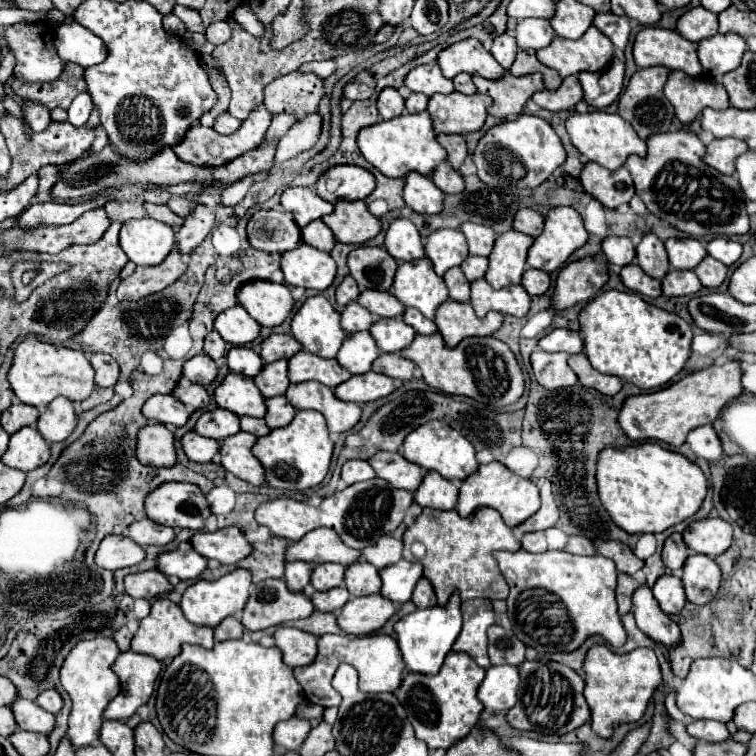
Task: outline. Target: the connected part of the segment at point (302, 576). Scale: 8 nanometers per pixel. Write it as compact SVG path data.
M289 562L285 564L285 574L283 580L291 592L303 592L309 588L309 578L311 578L313 566L307 562Z

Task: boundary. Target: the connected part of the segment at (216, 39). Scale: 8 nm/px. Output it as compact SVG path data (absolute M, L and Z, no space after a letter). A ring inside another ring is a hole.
M213 22L207 26L205 36L211 44L223 44L227 42L227 38L231 38L231 28L227 26L227 22Z

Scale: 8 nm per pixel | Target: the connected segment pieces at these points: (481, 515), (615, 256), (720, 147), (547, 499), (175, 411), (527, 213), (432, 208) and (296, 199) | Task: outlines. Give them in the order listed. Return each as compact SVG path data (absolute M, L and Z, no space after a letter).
M423 508L423 512L415 518L415 522L403 534L403 558L417 560L411 554L411 546L421 542L425 546L425 556L417 562L423 564L423 576L431 580L439 604L445 604L453 590L461 592L461 600L469 598L501 598L505 600L509 594L509 586L493 560L493 550L519 550L519 540L513 534L513 528L505 526L501 514L493 508L479 508L467 518L461 518L457 510L435 510Z
M607 236L601 244L601 250L605 252L609 264L615 264L615 266L627 266L635 258L635 246L629 238Z
M721 138L721 140L713 140L707 146L703 162L709 164L711 168L715 168L717 172L731 176L735 172L735 160L743 152L747 152L747 144L743 140Z
M547 480L547 484L541 486L541 508L531 518L527 518L523 524L515 526L515 530L517 530L517 534L547 530L557 522L557 518L559 518L559 510L555 506L555 500L551 494L551 482Z
M155 394L143 404L141 410L147 420L169 426L183 426L189 418L189 412L173 394Z
M521 208L513 218L513 228L535 238L543 230L543 216L531 208Z
M419 172L407 174L403 200L407 206L421 214L437 214L443 208L443 192L433 184L429 176Z
M285 188L281 194L281 206L293 214L301 228L333 212L333 204L319 198L311 188Z

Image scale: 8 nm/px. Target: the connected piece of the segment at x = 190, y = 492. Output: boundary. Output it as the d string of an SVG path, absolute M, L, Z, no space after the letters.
M165 482L145 496L147 518L171 526L171 528L189 528L201 530L205 518L211 514L205 494L195 484L183 482Z

